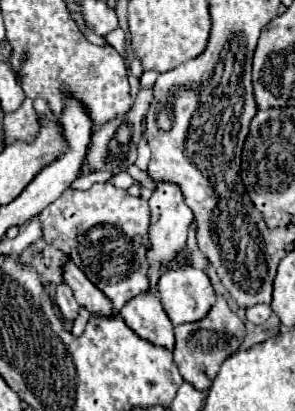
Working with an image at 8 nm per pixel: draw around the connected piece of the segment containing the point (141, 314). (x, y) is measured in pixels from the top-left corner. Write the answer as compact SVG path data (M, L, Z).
M156 293L136 295L120 309L120 315L142 339L170 351L174 349L174 325L170 323Z

